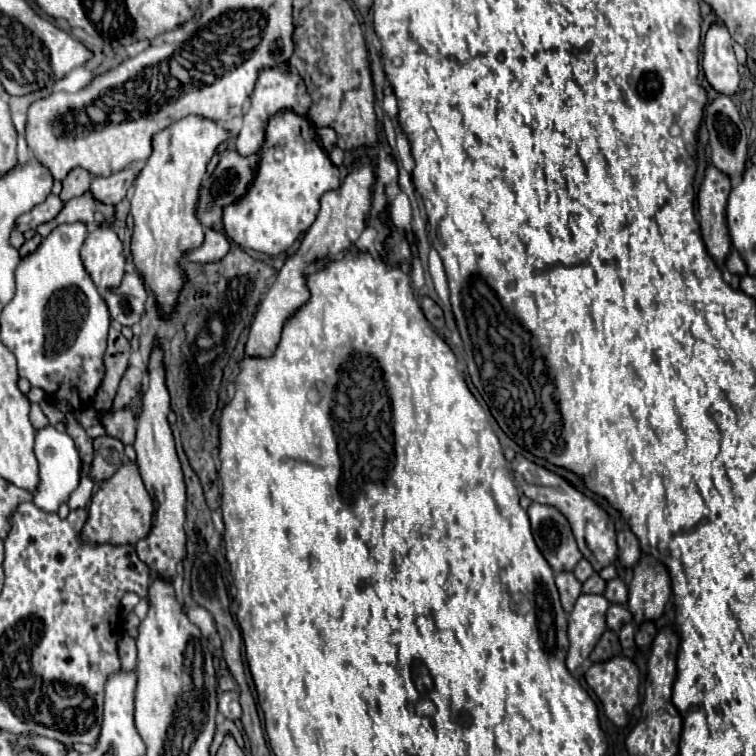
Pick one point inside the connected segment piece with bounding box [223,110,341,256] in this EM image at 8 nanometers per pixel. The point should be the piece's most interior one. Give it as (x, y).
(294, 172)

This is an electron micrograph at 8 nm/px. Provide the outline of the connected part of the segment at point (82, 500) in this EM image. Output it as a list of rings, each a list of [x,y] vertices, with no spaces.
[[[85,476],[85,478],[81,478],[81,484],[77,486],[77,490],[71,494],[71,498],[69,498],[69,508],[71,510],[77,510],[77,508],[85,508],[87,504],[89,504],[89,500],[91,500],[91,492],[93,492],[93,480],[89,478],[89,476]]]

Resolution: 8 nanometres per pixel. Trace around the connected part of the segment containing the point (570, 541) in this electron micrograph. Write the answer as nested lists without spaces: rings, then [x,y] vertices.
[[[531,502],[527,514],[531,520],[535,544],[553,572],[571,572],[583,556],[577,548],[567,518],[555,506],[539,502]]]

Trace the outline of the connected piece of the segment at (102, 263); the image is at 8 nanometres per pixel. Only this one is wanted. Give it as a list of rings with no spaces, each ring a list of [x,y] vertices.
[[[97,228],[87,236],[81,260],[97,288],[107,290],[121,284],[125,274],[123,244],[111,228]]]

